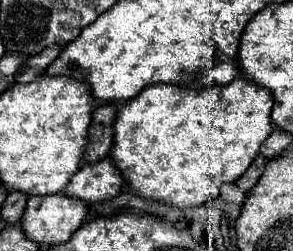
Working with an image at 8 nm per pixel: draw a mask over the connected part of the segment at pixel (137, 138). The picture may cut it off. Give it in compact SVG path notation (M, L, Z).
M245 77L229 85L213 85L211 91L195 91L177 85L151 85L119 107L113 123L113 147L109 157L121 171L129 189L143 199L153 199L169 207L197 207L219 197L223 183L235 183L257 157L261 143L271 135L273 97Z

